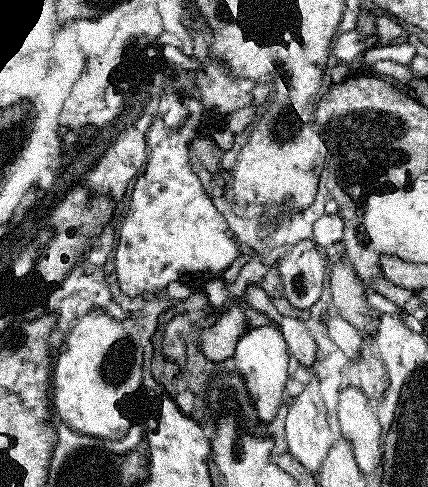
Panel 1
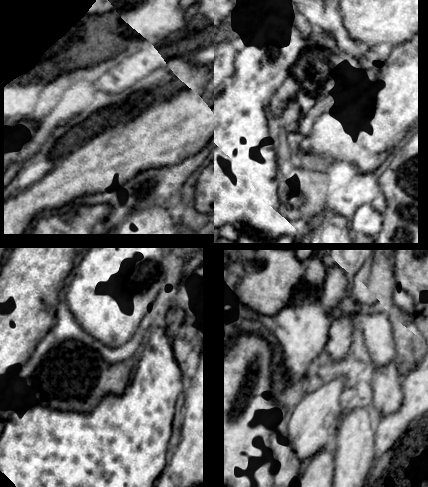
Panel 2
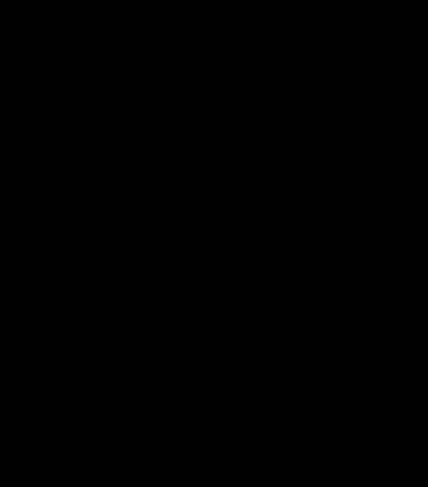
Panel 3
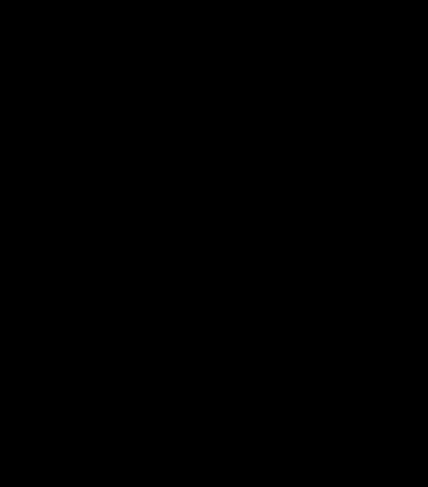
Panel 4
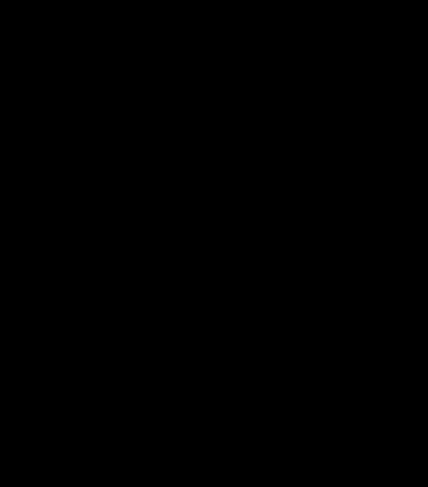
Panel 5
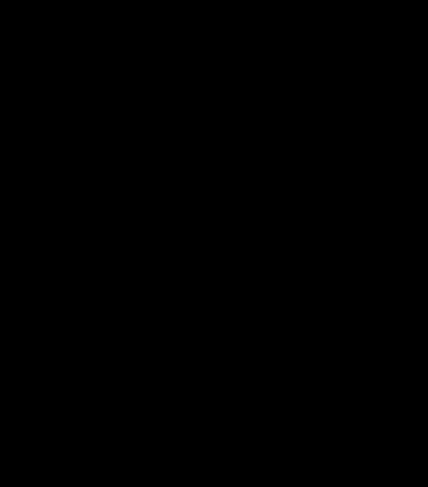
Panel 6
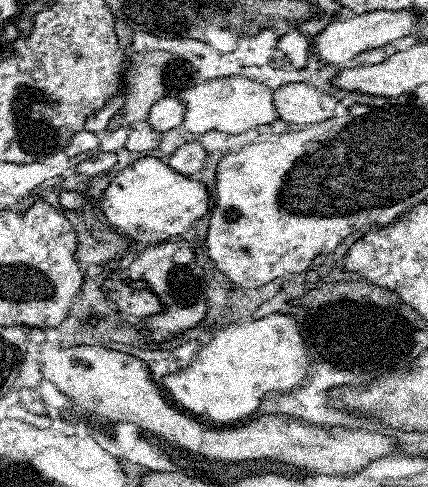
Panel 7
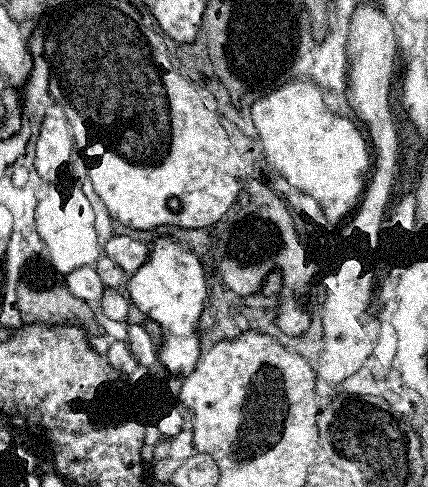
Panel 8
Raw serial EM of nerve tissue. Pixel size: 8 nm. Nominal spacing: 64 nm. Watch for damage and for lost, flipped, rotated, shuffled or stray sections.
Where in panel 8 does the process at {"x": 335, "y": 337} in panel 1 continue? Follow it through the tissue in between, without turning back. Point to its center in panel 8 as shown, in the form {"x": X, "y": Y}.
{"x": 116, "y": 309}

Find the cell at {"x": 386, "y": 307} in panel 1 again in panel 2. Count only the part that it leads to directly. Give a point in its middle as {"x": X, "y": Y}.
{"x": 402, "y": 299}

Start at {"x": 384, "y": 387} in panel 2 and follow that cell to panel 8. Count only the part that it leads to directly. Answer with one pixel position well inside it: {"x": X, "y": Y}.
{"x": 86, "y": 284}

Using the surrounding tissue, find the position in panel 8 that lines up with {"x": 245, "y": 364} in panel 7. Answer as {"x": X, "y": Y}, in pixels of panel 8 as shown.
{"x": 301, "y": 139}

